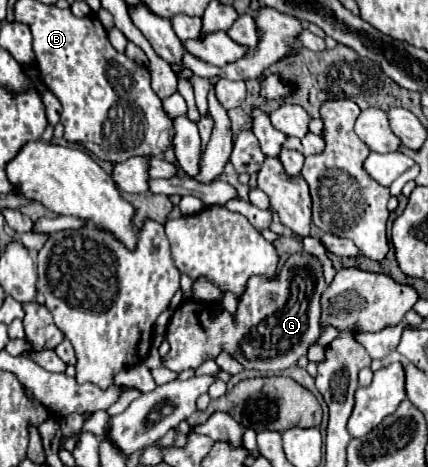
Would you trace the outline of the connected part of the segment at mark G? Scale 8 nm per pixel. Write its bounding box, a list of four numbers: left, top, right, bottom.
[162,251,326,373]

